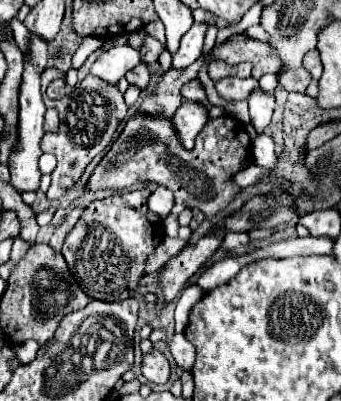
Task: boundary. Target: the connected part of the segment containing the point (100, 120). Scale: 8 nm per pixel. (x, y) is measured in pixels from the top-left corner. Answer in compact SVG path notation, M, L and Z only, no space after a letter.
M46 70L42 74L42 94L44 94L44 102L46 106L54 106L60 112L60 130L58 134L44 134L42 138L42 152L52 152L58 158L58 164L52 172L52 184L46 192L46 196L50 200L60 198L84 172L84 168L88 166L88 162L100 154L102 150L106 150L112 142L112 136L118 128L118 124L128 116L128 106L124 102L124 94L118 90L116 84L108 84L92 74L88 74L80 84L74 86L74 90L64 96L62 100L50 100L46 96L46 86L54 80L54 78L66 78L64 72L60 70Z

